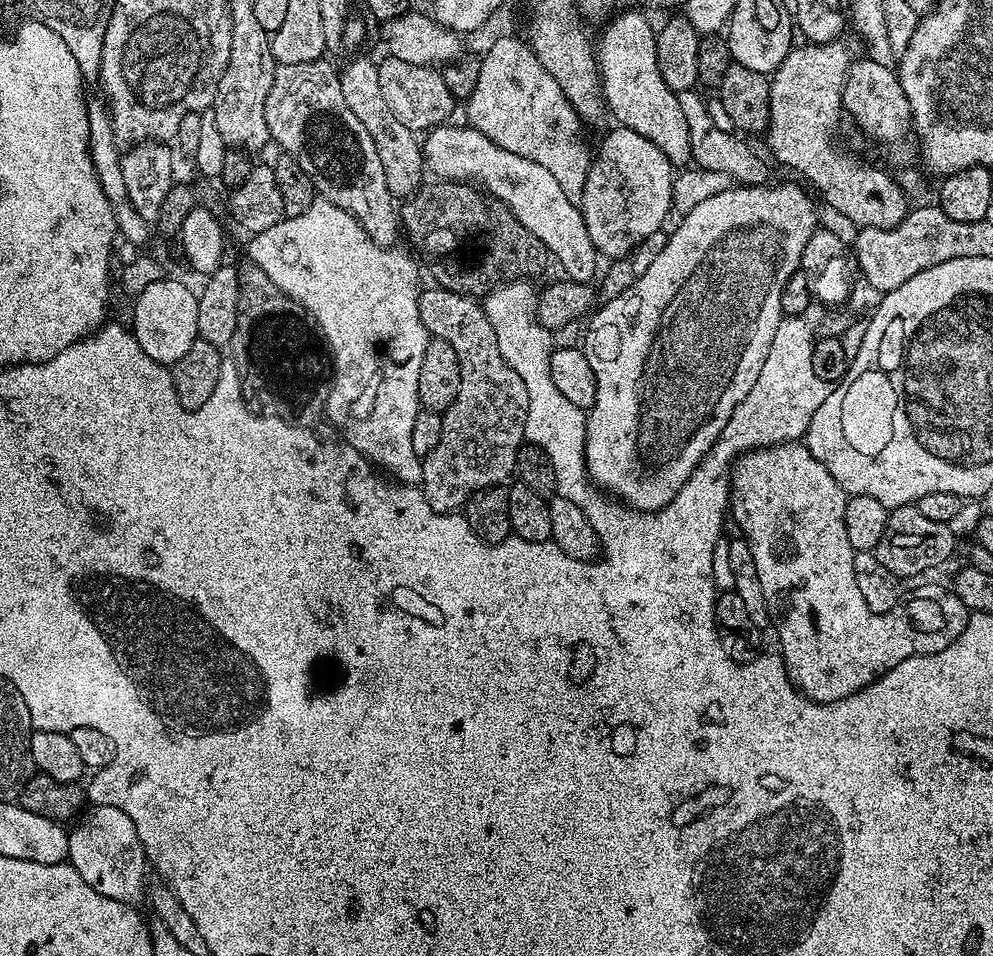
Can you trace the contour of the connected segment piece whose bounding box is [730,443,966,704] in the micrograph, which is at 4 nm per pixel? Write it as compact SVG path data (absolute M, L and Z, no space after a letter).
M791 443L778 444L770 448L754 448L743 453L743 455L739 457L740 461L738 461L737 464L734 464L734 467L731 469L732 494L730 497L730 520L731 523L733 520L733 522L740 527L739 535L748 541L748 545L750 546L750 554L754 554L754 566L758 566L758 582L762 582L762 594L766 594L768 611L774 617L774 624L776 620L776 636L778 639L780 639L780 648L778 648L778 654L784 659L784 665L788 671L788 679L791 680L793 686L795 686L797 690L803 692L809 700L816 700L819 702L819 704L829 704L835 700L841 700L847 696L852 696L855 692L860 692L866 686L870 686L874 683L874 681L879 680L881 676L886 675L890 669L892 669L894 666L898 666L898 662L902 662L906 658L910 658L911 656L925 656L927 652L941 652L942 650L946 650L946 646L950 646L954 637L960 636L962 634L962 630L964 629L963 623L961 623L959 619L956 621L952 616L961 615L960 617L963 617L966 609L962 601L959 600L958 597L951 591L949 591L945 585L944 589L940 584L920 584L916 589L913 590L912 593L909 594L909 596L907 593L907 595L901 599L900 603L894 605L894 607L886 613L886 616L883 612L871 612L870 606L866 606L866 598L862 598L862 590L858 590L858 578L854 578L854 558L856 557L857 552L850 546L850 538L846 538L846 502L848 501L848 496L842 490L842 486L838 486L838 482L834 482L834 478L830 474L830 470L826 470L826 466L822 466L822 462L818 462L818 458L814 458L814 454L810 454L807 452L807 450L799 450L800 452L795 452L795 450L792 448L795 447L793 447Z

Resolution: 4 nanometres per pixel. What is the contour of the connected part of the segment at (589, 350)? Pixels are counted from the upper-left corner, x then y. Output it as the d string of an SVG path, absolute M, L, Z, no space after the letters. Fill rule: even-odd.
M769 182L762 185L729 186L722 193L714 194L684 214L680 222L676 229L667 233L666 246L647 267L646 273L637 276L622 294L618 294L612 301L601 303L591 313L587 321L588 333L582 341L584 357L586 362L590 362L590 370L594 370L596 383L594 402L586 412L584 461L588 467L588 479L597 489L611 494L638 512L656 512L675 498L678 490L686 486L690 474L694 474L705 454L717 447L716 439L724 436L726 422L730 422L730 414L734 414L738 402L742 402L742 398L750 394L754 382L758 382L758 374L762 374L762 366L766 363L766 354L770 354L770 342L774 342L774 330L778 330L784 316L782 290L786 290L786 282L795 272L801 271L802 250L806 250L810 234L814 234L818 227L818 204L796 184Z

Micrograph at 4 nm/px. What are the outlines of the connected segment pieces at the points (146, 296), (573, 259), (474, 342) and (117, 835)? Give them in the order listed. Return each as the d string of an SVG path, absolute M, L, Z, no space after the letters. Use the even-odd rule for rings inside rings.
M170 276L154 282L139 296L135 297L135 314L132 331L135 340L150 358L165 366L171 366L190 350L198 338L197 293L182 282Z
M450 125L429 129L423 137L421 150L427 171L439 179L480 182L490 196L502 201L522 226L547 246L567 279L591 283L599 271L599 252L590 239L579 205L568 200L553 174L533 160L504 150L469 125Z
M439 286L431 287L421 291L418 314L429 337L445 340L454 346L454 354L458 354L462 370L462 386L458 390L458 398L454 398L452 405L442 414L442 438L438 446L434 446L434 450L423 457L422 491L436 512L456 512L463 509L478 490L494 488L513 479L518 450L525 443L528 395L522 378L518 378L506 358L502 358L502 350L498 350L498 338L494 338L494 326L490 326L483 307L473 297L461 296L459 292Z
M97 805L68 835L68 862L78 870L92 889L106 898L123 904L137 905L146 894L144 878L148 863L134 822L117 807Z

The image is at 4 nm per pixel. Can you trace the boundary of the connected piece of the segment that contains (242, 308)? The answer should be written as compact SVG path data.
M244 262L238 268L238 326L234 326L230 351L230 359L236 363L240 375L244 405L257 416L278 418L296 428L312 428L315 420L325 415L334 369L320 327L297 300L270 282L266 270L251 262Z

